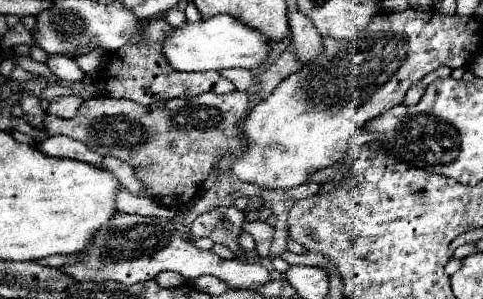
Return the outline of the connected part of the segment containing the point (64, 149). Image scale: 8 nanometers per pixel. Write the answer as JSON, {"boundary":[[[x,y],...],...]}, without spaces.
{"boundary":[[[47,137],[43,143],[37,145],[39,151],[43,151],[45,155],[49,157],[71,157],[71,159],[77,159],[77,161],[85,161],[85,163],[91,163],[91,165],[99,165],[101,167],[101,161],[103,157],[95,151],[91,151],[85,143],[77,141],[77,139],[69,139],[69,137]]]}

